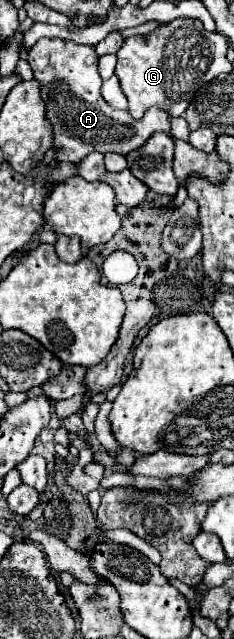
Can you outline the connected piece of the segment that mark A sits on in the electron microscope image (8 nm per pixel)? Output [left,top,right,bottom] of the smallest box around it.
[27,38,171,164]

